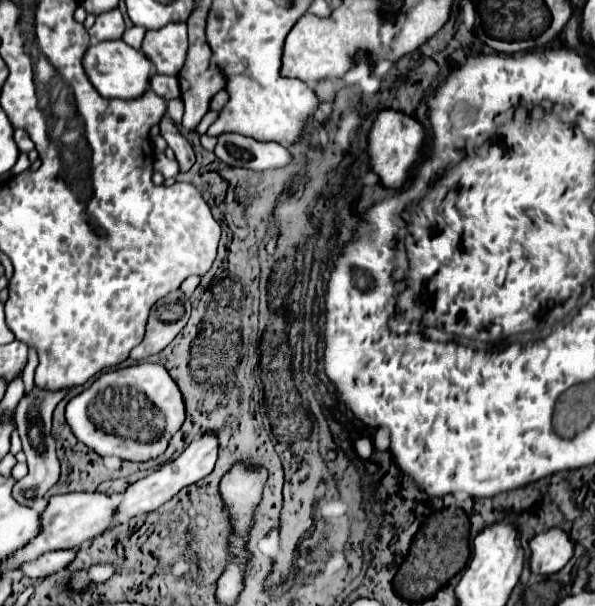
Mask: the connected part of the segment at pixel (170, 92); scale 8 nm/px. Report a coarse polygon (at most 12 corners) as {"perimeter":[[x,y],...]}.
{"perimeter":[[152,74],[150,88],[164,100],[180,96],[176,76]]}

